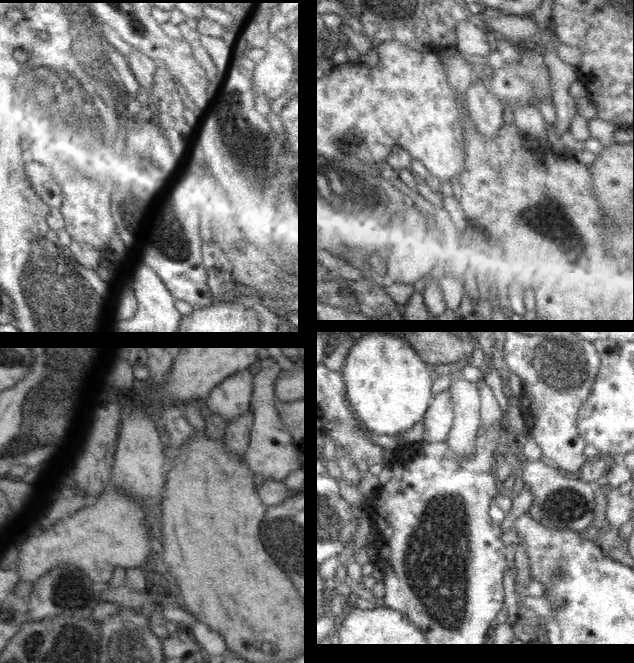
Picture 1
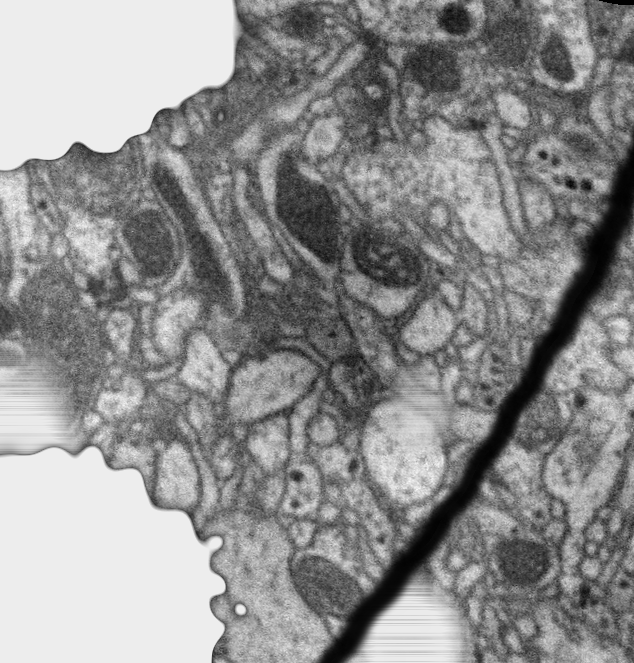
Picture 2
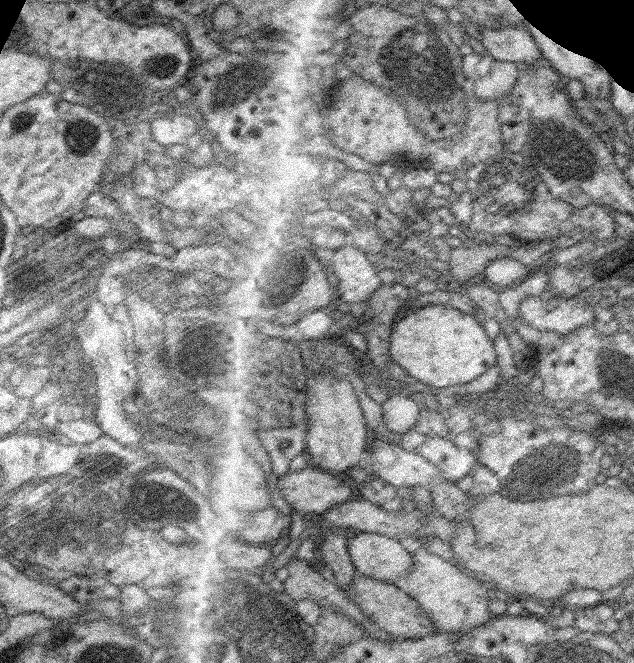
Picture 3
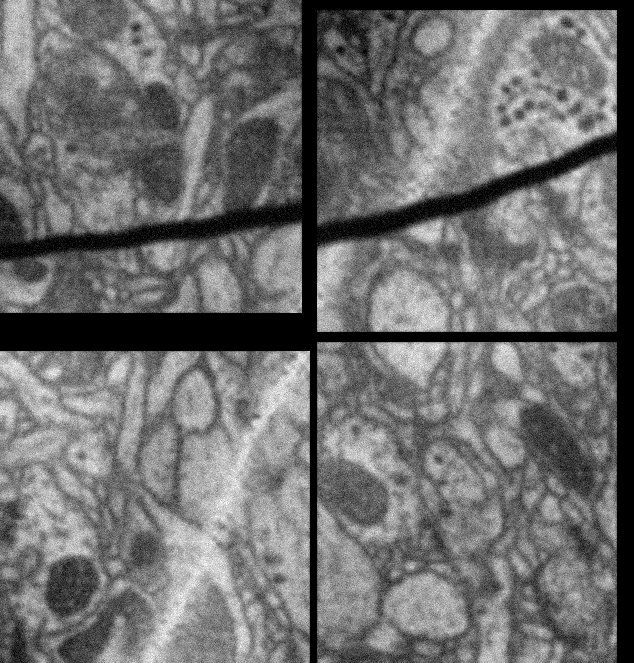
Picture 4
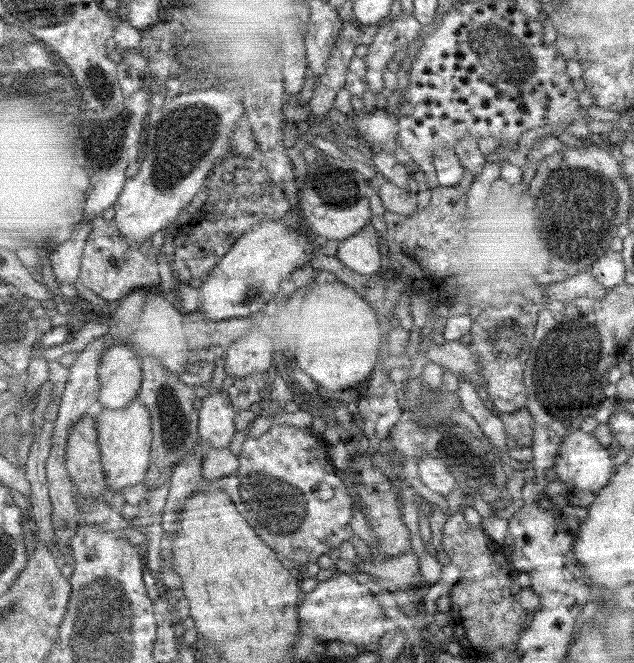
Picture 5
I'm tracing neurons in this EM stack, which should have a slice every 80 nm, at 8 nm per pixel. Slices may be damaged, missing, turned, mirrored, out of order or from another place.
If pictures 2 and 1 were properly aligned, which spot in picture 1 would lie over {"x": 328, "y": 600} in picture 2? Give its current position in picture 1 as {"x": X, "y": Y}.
{"x": 294, "y": 560}

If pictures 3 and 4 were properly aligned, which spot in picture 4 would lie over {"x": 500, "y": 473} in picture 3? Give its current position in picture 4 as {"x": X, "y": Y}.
{"x": 329, "y": 451}

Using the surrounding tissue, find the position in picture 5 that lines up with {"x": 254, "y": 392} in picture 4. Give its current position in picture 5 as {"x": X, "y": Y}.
{"x": 177, "y": 378}

